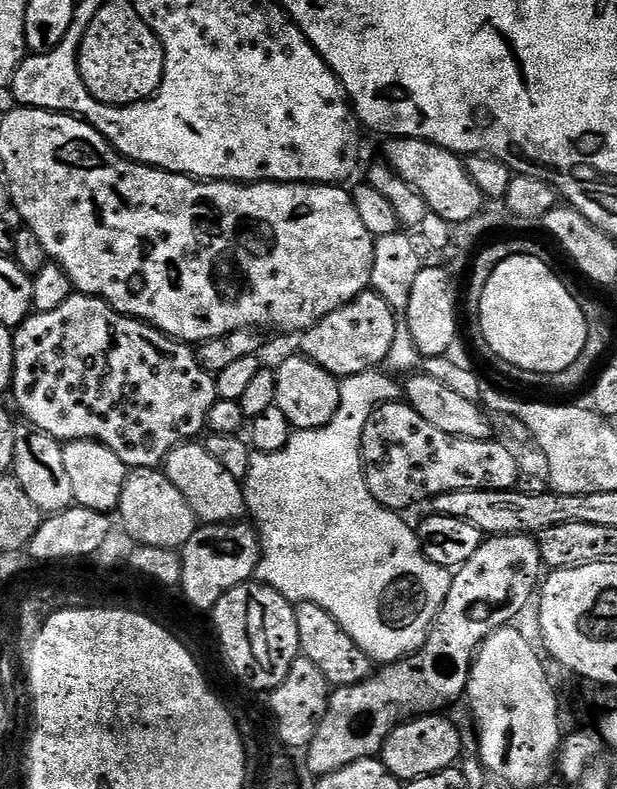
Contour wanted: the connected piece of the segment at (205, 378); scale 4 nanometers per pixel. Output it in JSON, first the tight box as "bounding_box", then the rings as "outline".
{"bounding_box":[10,294,217,470],"outline":[[[74,294],[62,302],[62,306],[45,312],[33,311],[32,315],[14,329],[12,333],[12,345],[14,346],[14,378],[10,389],[10,396],[16,399],[16,408],[25,416],[27,423],[37,432],[50,434],[61,442],[70,440],[96,440],[102,446],[114,450],[118,458],[130,470],[156,470],[164,463],[164,459],[173,452],[176,447],[185,442],[192,442],[201,431],[205,431],[210,410],[217,402],[215,375],[206,370],[198,362],[195,351],[189,345],[173,340],[165,332],[159,332],[151,324],[145,324],[142,320],[135,320],[133,316],[123,316],[118,310],[114,310],[105,300],[96,296]]]}

